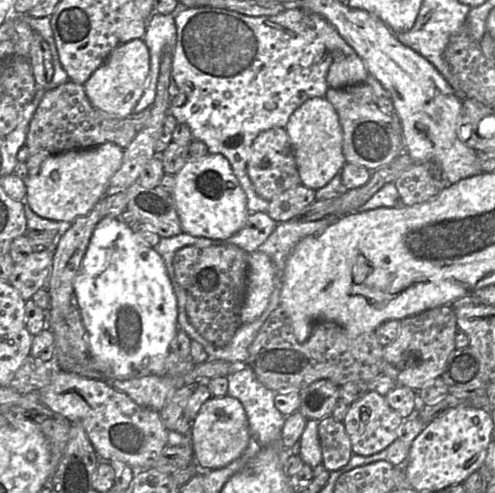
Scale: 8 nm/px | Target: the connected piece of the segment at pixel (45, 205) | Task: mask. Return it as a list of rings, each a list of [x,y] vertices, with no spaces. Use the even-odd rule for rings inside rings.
[[[106,142],[89,149],[73,149],[46,157],[36,175],[26,181],[26,199],[40,217],[73,223],[88,214],[105,195],[111,178],[120,169],[124,149]]]

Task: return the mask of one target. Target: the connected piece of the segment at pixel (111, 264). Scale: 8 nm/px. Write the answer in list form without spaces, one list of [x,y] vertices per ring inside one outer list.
[[[103,217],[95,227],[74,279],[74,296],[87,331],[91,355],[103,364],[105,379],[162,375],[170,343],[178,330],[176,294],[163,258],[118,218]]]

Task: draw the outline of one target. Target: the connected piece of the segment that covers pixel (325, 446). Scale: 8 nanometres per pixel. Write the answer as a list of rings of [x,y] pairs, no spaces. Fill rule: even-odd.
[[[331,415],[319,420],[318,435],[322,451],[322,465],[329,471],[336,471],[344,467],[350,460],[350,438],[342,422]]]

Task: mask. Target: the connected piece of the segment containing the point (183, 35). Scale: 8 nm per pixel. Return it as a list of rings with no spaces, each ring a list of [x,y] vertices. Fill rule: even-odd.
[[[180,4],[175,10],[174,15],[177,41],[173,52],[172,78],[174,79],[178,89],[186,95],[187,100],[184,105],[174,107],[171,104],[171,101],[174,98],[172,97],[170,100],[169,113],[176,118],[178,123],[186,124],[190,128],[194,140],[204,142],[208,147],[209,153],[222,154],[227,158],[238,182],[246,194],[247,209],[249,213],[267,212],[269,201],[257,194],[248,174],[248,159],[254,139],[259,133],[268,129],[275,127],[285,128],[290,116],[306,100],[314,97],[325,97],[329,88],[326,77],[329,67],[334,61],[332,56],[333,50],[339,50],[346,56],[356,55],[356,52],[326,19],[314,12],[304,9],[291,9],[273,16],[254,17],[212,6],[187,8],[183,4]]]

